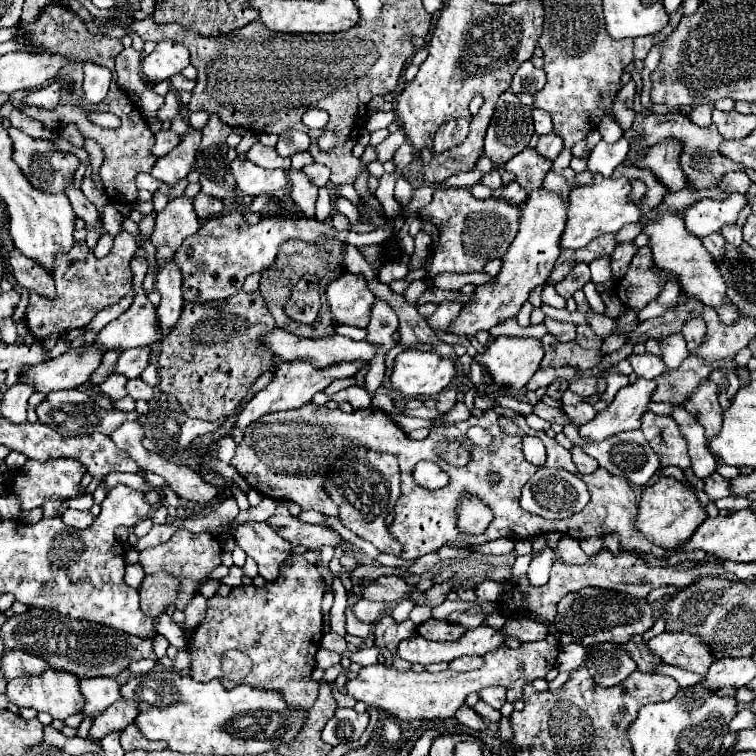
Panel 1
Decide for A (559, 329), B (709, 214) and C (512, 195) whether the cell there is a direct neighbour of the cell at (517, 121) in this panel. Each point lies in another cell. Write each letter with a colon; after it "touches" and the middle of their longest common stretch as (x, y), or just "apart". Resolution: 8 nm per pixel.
A: apart
B: apart
C: apart

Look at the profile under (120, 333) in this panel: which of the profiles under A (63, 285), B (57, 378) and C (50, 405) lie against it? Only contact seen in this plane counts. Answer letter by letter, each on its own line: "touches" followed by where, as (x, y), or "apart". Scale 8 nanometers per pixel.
A: touches (132, 273)
B: touches (100, 346)
C: apart

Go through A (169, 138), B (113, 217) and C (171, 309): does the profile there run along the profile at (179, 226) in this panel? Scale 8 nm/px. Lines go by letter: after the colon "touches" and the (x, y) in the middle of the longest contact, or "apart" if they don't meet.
A: apart
B: apart
C: touches (165, 261)

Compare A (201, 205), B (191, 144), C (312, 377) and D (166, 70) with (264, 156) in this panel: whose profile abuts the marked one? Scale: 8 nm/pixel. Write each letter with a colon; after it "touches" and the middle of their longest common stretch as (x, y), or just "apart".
A: apart
B: apart
C: apart
D: apart

